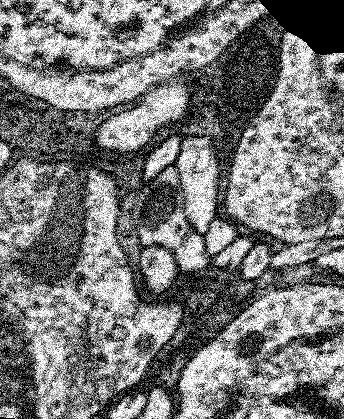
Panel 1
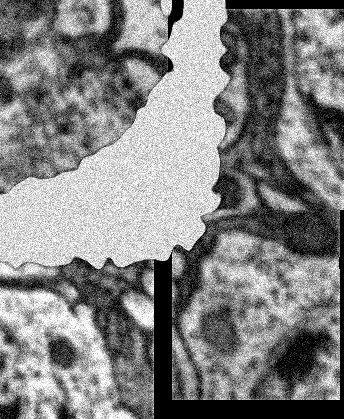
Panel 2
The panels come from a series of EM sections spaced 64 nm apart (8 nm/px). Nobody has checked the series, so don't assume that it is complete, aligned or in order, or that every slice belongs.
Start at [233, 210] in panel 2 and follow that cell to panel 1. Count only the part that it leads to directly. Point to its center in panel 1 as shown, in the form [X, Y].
[200, 167]

